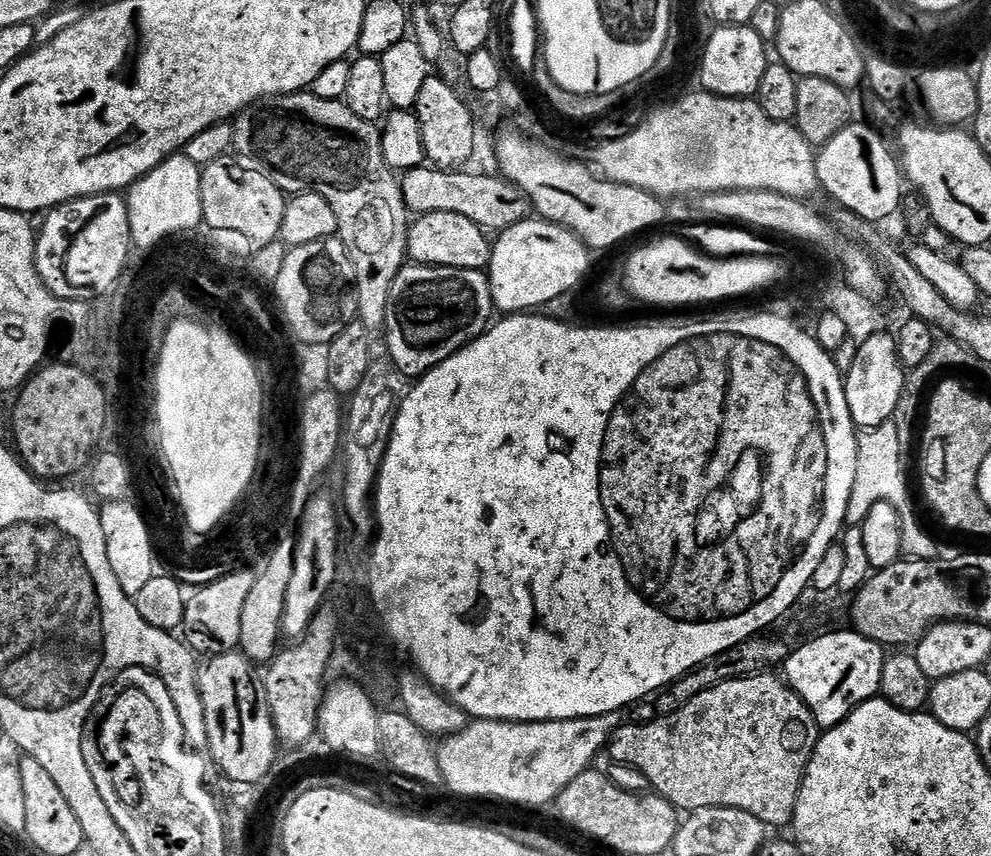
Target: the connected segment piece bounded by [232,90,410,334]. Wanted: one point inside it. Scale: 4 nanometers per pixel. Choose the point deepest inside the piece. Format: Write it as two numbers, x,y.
303,143

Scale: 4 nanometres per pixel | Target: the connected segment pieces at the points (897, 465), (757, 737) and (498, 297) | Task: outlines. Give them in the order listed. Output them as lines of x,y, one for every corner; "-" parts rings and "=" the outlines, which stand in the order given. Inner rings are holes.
890,419
882,426
862,428
856,434
858,462
854,470
854,490
850,490
850,502
846,506
847,527
858,527
864,523
866,514
870,514
878,502
890,502
898,510
902,522
902,553
914,560
937,559
936,544
924,533
922,525
916,521
916,508
912,505
912,496
908,493
908,476
904,473
906,461
902,458
902,446
898,446
898,426
=
753,674
744,676
740,680
727,680
698,694
698,698
690,698
690,702
686,702
686,706
682,706
682,710
669,716
657,715
656,720
649,724
625,722
617,728
612,739
608,741
606,756
609,756
609,761
612,764
634,766
634,770
642,770
642,774
646,774
648,779
649,789
664,800
669,800
681,813
691,814
703,808
733,808
742,810
746,814
754,814
754,818
758,818
769,829
787,829
794,818
794,810
798,806
798,794
802,790
804,775
816,749
816,744
821,738
822,729
816,723
816,715
808,709
804,699
794,689
788,687
779,675
777,675
778,677
772,675
776,674
=
529,218
504,229
495,237
487,266
495,311
500,314
528,314
543,309
554,298
576,290
592,260
583,240
548,220

